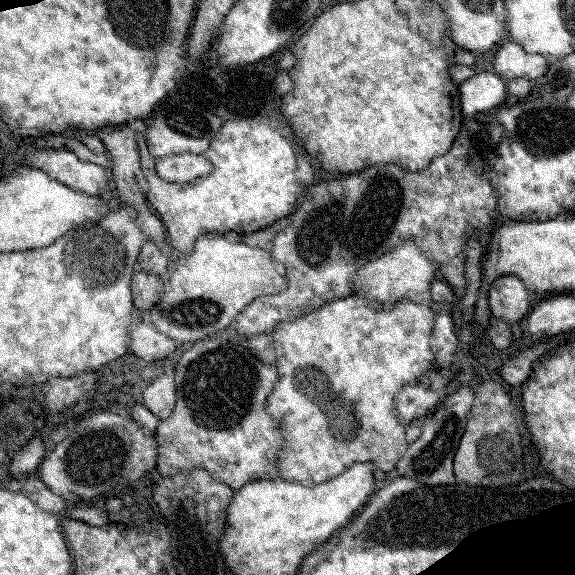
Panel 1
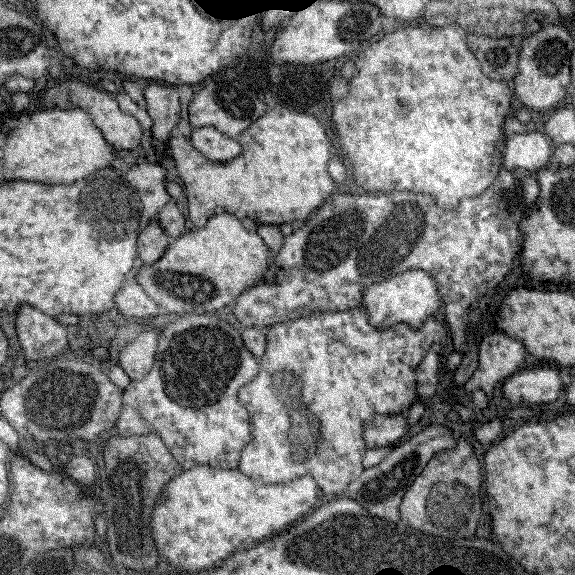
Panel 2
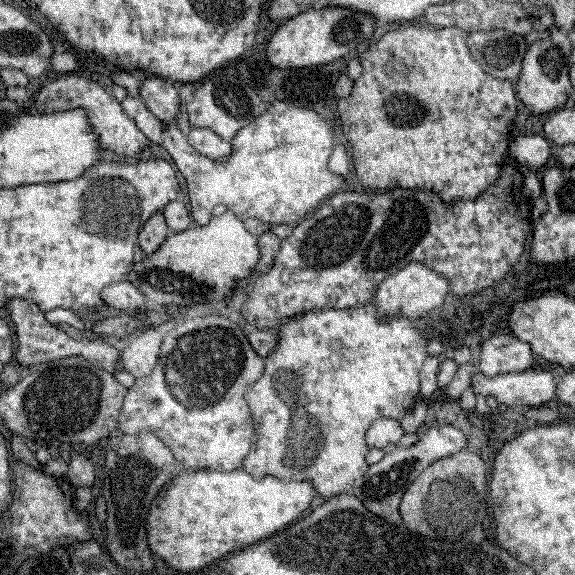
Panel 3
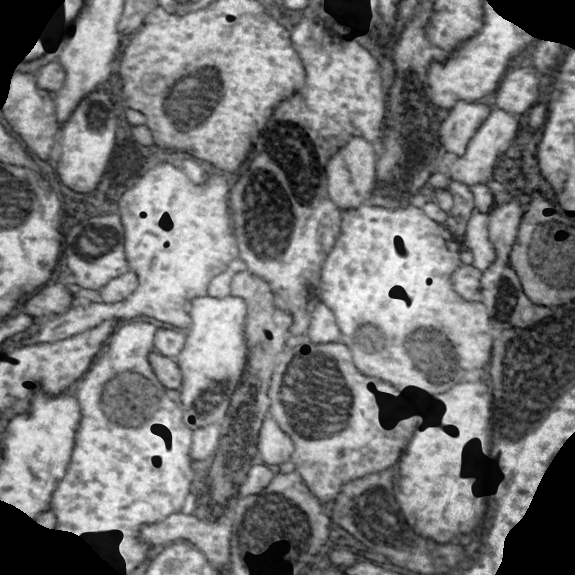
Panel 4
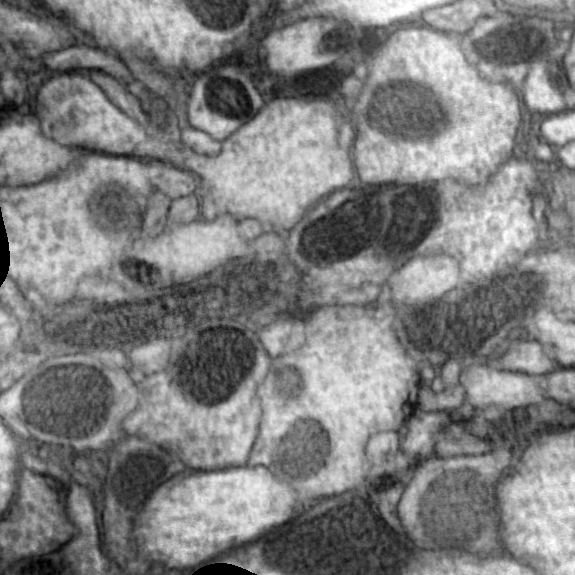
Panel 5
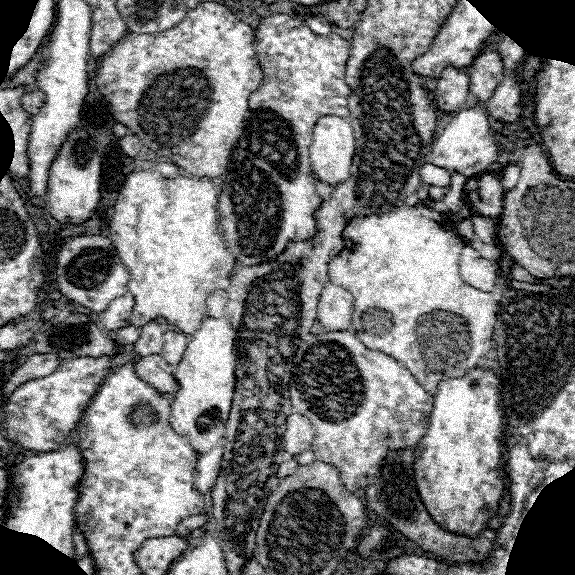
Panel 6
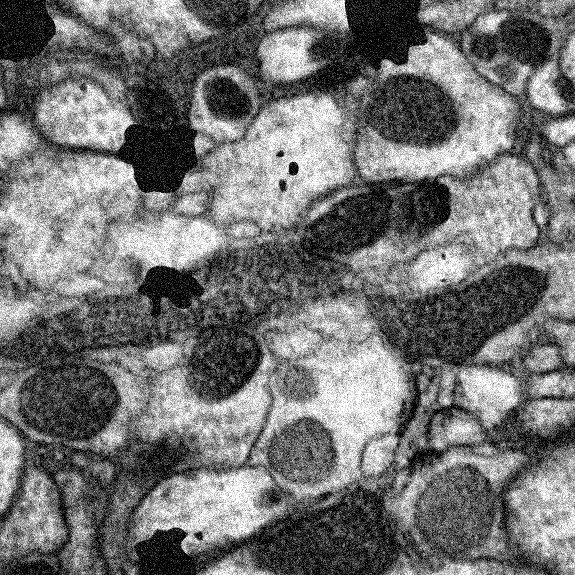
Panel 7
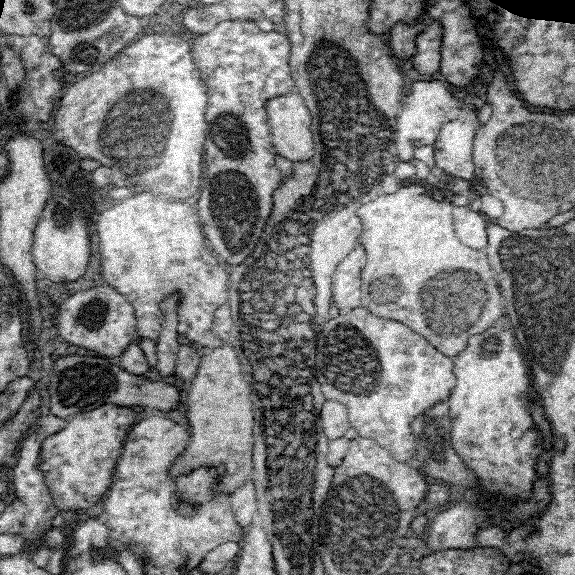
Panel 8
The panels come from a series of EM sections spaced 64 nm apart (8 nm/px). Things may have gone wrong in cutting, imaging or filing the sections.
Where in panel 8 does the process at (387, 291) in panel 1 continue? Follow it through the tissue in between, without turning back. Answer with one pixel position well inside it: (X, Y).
(290, 120)

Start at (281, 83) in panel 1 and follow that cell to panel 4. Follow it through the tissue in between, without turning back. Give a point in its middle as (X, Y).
(143, 135)

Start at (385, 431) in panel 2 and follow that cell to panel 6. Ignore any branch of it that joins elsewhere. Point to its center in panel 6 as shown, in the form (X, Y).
(477, 272)

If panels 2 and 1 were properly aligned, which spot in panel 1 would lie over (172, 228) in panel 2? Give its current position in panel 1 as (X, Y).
(161, 260)

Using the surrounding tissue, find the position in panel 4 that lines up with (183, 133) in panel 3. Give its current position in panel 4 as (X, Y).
(101, 300)

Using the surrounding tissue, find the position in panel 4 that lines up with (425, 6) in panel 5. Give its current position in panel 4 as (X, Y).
(114, 27)

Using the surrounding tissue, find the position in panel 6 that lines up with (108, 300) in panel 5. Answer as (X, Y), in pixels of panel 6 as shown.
(227, 457)

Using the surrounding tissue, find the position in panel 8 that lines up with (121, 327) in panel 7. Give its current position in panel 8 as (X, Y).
(297, 458)

